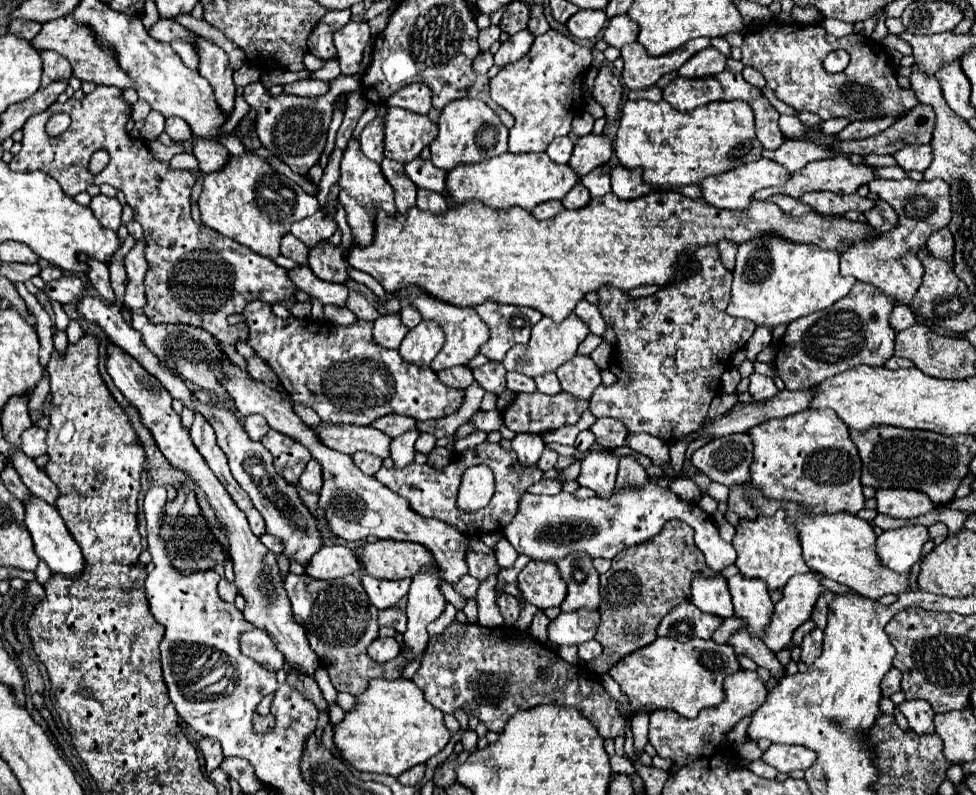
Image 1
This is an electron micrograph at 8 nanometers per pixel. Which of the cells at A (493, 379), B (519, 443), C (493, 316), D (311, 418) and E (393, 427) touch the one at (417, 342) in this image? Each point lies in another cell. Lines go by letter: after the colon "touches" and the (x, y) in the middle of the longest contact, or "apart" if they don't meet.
A: apart
B: apart
C: apart
D: apart
E: apart

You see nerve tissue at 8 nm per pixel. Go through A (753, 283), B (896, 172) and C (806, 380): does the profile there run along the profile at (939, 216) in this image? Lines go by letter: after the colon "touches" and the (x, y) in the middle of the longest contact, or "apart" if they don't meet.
A: touches (844, 274)
B: touches (892, 178)
C: touches (877, 290)

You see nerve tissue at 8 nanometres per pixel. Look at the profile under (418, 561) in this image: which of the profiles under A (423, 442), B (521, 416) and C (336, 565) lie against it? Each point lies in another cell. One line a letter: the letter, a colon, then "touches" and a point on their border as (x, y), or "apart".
A: apart
B: apart
C: touches (360, 561)

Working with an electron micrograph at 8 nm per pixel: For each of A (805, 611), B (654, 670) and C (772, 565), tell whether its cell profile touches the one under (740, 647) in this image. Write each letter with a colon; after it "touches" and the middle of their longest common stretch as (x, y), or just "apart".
A: touches (768, 647)
B: touches (733, 648)
C: apart

